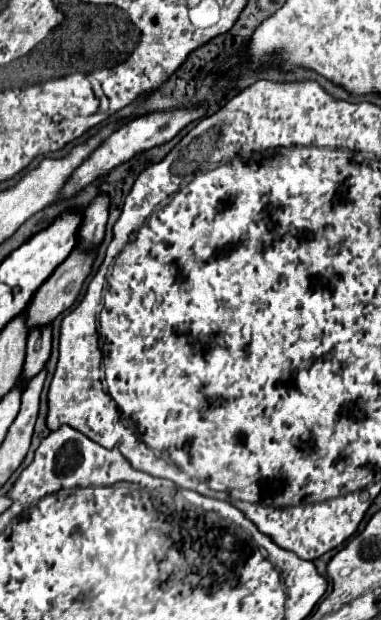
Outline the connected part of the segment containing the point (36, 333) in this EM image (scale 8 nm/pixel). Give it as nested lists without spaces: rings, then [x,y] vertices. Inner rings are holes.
[[[50,326],[44,328],[34,328],[28,334],[28,342],[26,342],[26,360],[22,366],[22,388],[26,388],[26,384],[46,366],[48,358],[50,358],[50,342],[52,342],[52,330]]]

